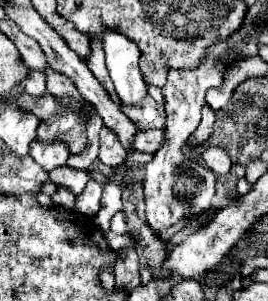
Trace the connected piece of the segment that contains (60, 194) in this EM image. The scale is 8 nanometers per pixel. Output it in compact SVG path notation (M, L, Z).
M58 186L58 192L52 196L54 204L58 206L68 206L68 208L74 208L74 202L76 202L76 196L70 192L70 190L64 190Z

